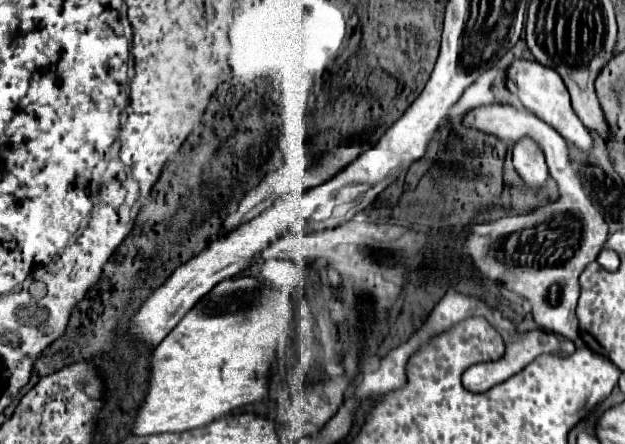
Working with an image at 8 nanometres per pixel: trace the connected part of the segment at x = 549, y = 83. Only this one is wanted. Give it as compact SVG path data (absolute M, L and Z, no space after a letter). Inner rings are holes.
M513 60L511 66L507 68L507 78L505 78L505 86L509 92L515 90L517 98L521 100L521 104L525 108L529 108L537 118L545 120L549 126L557 128L557 132L561 132L561 136L579 146L581 150L589 150L593 144L593 138L589 134L589 130L583 126L583 122L579 120L579 116L573 112L571 108L571 100L569 100L569 92L561 80L561 76L557 76L557 72L553 72L553 68L547 68L539 62L529 62L529 60Z

